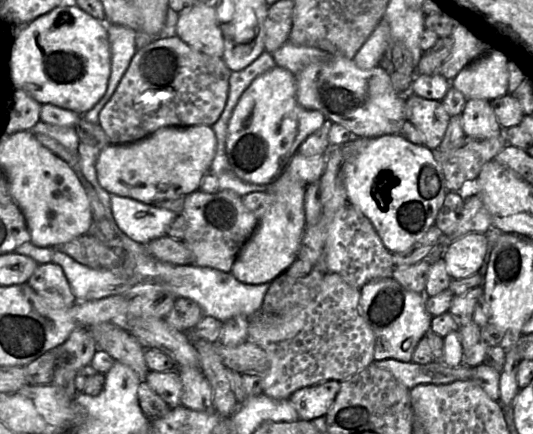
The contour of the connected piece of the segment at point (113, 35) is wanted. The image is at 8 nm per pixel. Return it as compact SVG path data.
M107 24L107 30L111 52L111 71L107 90L97 104L83 115L87 121L94 124L99 123L100 111L112 97L137 50L135 30L117 24Z

